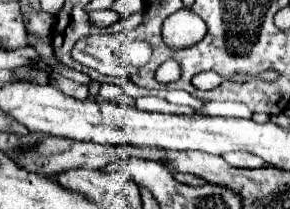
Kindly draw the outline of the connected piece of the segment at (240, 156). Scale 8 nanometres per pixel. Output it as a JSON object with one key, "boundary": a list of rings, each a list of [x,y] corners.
{"boundary":[[[227,153],[223,155],[223,159],[231,165],[231,167],[239,167],[239,169],[259,169],[265,165],[265,161],[261,157],[255,157],[251,153]]]}

